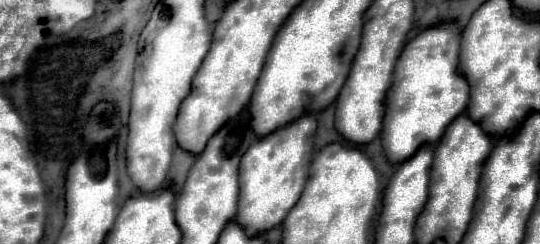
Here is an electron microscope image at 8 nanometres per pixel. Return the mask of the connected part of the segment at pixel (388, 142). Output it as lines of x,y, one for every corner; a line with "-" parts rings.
446,22
420,32
402,50
396,62
394,82
386,94
382,122
382,146
390,164
406,162
420,146
436,144
448,124
466,110
468,82
456,74
458,48
460,30
456,24

